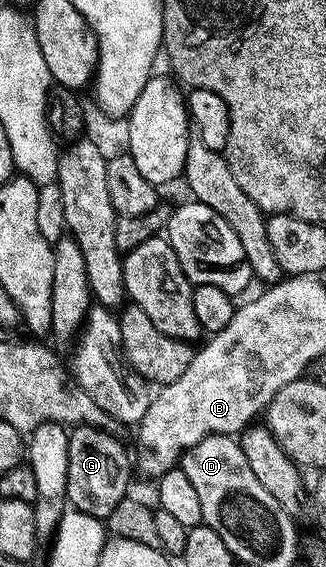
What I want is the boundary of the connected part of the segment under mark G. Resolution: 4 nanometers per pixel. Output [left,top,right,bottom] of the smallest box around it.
[66,424,132,518]

